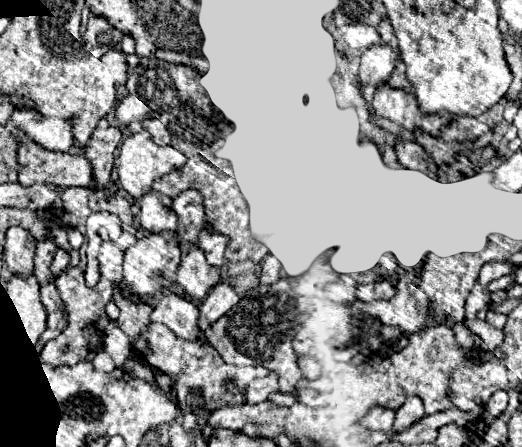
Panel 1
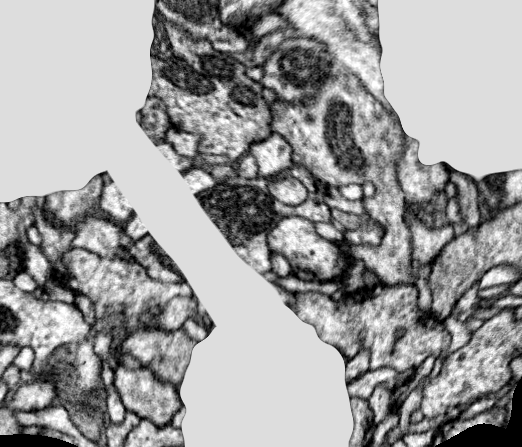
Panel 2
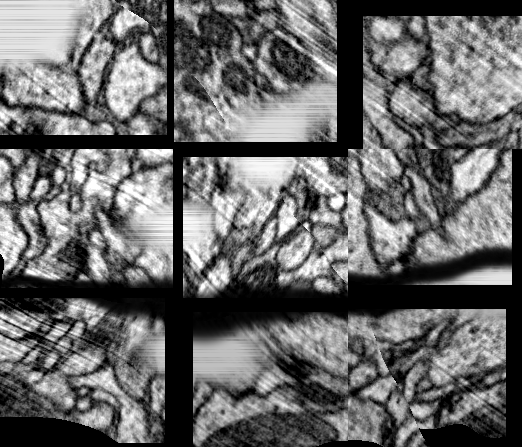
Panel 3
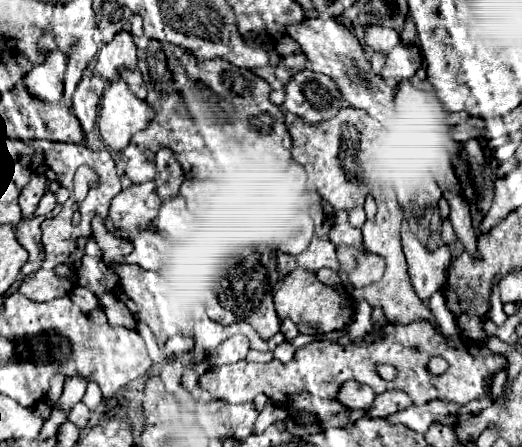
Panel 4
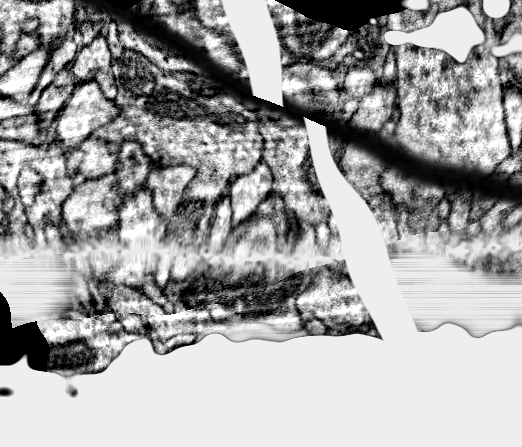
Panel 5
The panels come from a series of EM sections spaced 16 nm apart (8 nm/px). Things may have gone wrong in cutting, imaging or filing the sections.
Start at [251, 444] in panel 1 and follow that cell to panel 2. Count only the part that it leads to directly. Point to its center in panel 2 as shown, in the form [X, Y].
[141, 392]

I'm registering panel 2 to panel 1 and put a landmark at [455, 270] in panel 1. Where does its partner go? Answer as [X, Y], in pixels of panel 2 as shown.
[462, 269]

